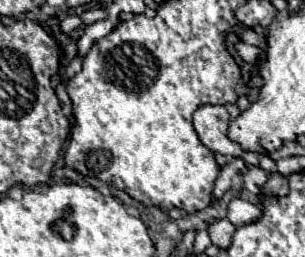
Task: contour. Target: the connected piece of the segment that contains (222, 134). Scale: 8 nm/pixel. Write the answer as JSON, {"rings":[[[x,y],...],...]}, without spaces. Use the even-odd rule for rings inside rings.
{"rings":[[[202,105],[194,113],[194,129],[200,141],[214,153],[226,157],[240,157],[242,147],[228,139],[226,127],[230,123],[230,115],[222,105]]]}

